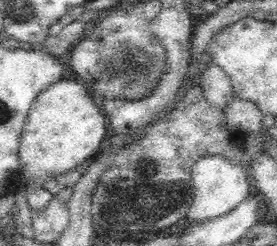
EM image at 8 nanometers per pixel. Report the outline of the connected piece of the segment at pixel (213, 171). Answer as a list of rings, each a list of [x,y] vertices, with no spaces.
[[[210,155],[210,157],[200,159],[192,169],[194,201],[188,209],[182,225],[186,225],[186,223],[204,223],[208,219],[216,219],[216,217],[222,217],[226,213],[232,213],[232,209],[242,205],[242,201],[246,201],[252,195],[252,183],[248,181],[248,173],[250,171],[248,171],[246,165],[232,163],[226,157]]]

